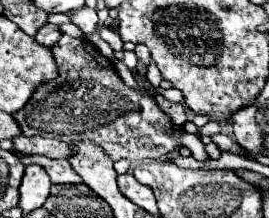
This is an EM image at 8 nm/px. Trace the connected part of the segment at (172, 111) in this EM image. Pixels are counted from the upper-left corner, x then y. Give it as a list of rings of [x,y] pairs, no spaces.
[[[163,101],[163,105],[159,105],[159,109],[161,111],[165,111],[169,117],[173,117],[171,121],[177,125],[177,127],[181,127],[185,121],[187,121],[187,115],[185,115],[185,107],[181,105],[181,103],[165,103]]]

